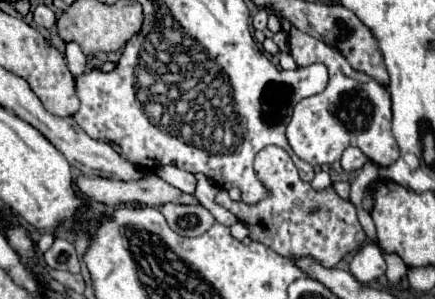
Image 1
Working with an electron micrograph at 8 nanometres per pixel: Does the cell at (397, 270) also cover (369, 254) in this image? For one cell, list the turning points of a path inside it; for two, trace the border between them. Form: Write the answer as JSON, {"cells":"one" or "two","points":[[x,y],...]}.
{"cells":"two","points":[[381,250],[387,265],[384,278]]}

